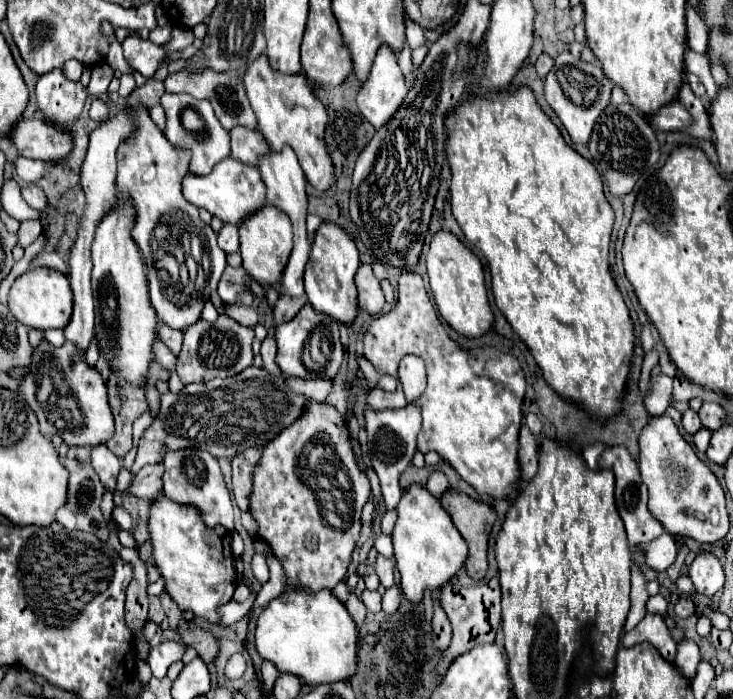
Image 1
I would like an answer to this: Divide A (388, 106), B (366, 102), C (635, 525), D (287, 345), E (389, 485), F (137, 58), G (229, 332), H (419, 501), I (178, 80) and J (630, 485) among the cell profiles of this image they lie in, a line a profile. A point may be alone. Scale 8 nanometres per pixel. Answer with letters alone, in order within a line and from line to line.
A B
C J
D
E
F
G
H
I

